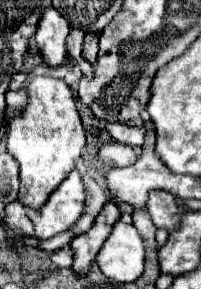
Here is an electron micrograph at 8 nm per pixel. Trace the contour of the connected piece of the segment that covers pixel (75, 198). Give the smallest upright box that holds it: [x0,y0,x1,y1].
[26,170,84,240]

